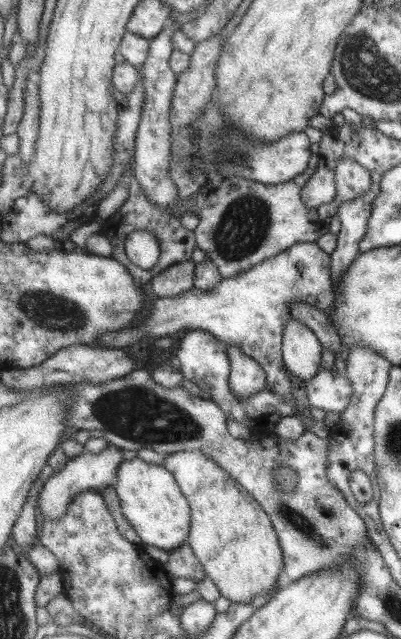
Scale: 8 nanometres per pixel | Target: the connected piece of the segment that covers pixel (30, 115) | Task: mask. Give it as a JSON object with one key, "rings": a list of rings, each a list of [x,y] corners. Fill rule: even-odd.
{"rings":[[[28,76],[25,80],[23,93],[23,113],[16,134],[20,139],[18,156],[26,166],[34,154],[34,144],[38,138],[39,125],[39,90]]]}

